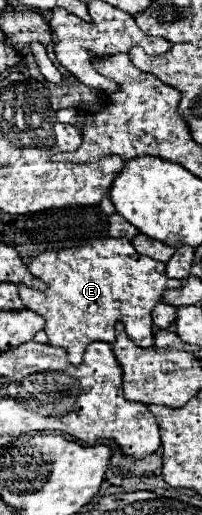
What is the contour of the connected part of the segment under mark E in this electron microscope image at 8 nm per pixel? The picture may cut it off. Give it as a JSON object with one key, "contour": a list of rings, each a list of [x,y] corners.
{"contour":[[[98,238],[92,240],[90,244],[78,246],[78,248],[68,248],[68,250],[58,250],[58,252],[44,252],[36,256],[30,264],[28,270],[44,280],[48,284],[48,290],[36,292],[30,290],[28,286],[18,286],[20,298],[24,306],[36,314],[42,314],[46,320],[46,334],[52,346],[60,346],[66,350],[68,360],[78,366],[82,364],[84,350],[90,342],[108,342],[112,344],[114,338],[114,326],[116,322],[122,322],[126,326],[128,336],[132,338],[134,344],[142,348],[152,348],[154,346],[154,324],[152,324],[152,308],[162,300],[164,290],[168,288],[180,288],[182,280],[172,280],[166,276],[164,270],[166,264],[154,262],[152,258],[142,258],[126,238]]]}

